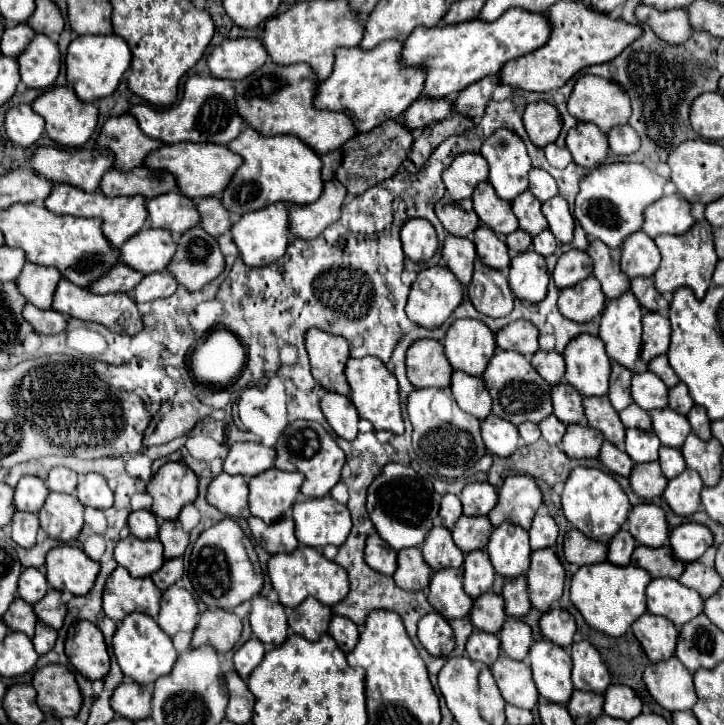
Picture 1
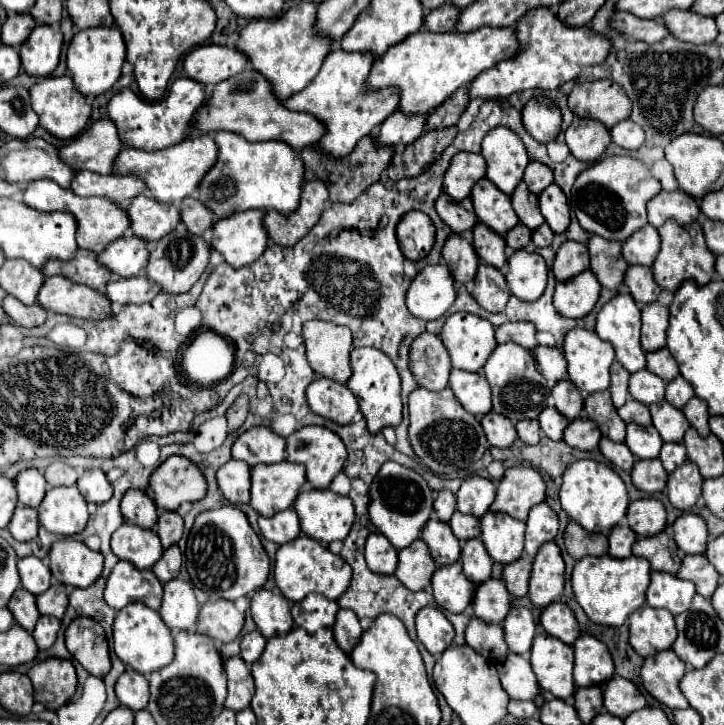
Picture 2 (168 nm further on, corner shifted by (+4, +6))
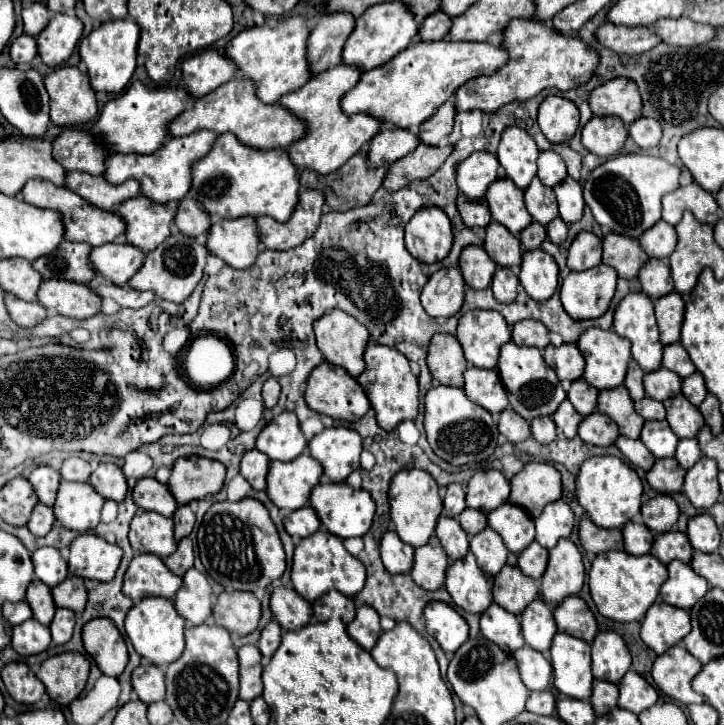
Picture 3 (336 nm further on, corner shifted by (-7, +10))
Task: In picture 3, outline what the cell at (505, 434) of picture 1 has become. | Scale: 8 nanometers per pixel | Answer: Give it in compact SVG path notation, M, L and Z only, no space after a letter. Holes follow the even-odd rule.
M506 408L500 414L498 430L502 436L508 438L508 442L524 442L530 436L530 424L524 418L520 418L512 408Z

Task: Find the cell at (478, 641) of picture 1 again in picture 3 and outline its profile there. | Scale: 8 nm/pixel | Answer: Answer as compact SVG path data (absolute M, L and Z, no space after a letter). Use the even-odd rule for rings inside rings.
M498 604L488 606L488 610L482 614L480 630L486 640L500 646L506 654L512 654L514 650L524 646L518 616L510 614L508 610L504 610Z

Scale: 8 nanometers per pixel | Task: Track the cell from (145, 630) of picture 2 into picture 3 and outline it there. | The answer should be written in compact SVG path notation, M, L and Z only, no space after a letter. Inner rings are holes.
M144 598L128 610L126 616L126 634L134 650L152 662L154 666L168 666L172 660L178 660L184 650L184 620L174 610L172 600L168 598Z

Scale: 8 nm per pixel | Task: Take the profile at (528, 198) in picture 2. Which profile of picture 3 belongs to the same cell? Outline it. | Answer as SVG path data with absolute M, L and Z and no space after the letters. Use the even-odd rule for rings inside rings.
M534 178L530 182L530 186L526 188L524 200L526 200L526 208L528 208L530 216L536 222L540 222L542 226L546 226L550 220L554 220L558 216L558 206L556 206L552 188L544 186L538 178Z

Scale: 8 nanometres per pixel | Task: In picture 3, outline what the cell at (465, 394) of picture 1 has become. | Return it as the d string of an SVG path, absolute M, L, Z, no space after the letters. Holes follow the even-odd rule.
M470 366L464 372L464 392L474 404L486 408L490 414L500 414L508 406L508 394L496 370Z

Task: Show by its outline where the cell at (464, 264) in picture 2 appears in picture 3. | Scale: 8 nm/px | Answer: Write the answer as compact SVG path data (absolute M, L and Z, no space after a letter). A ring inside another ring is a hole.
M466 246L460 254L460 270L470 288L484 290L490 286L492 276L496 272L496 262L486 254L482 246Z

